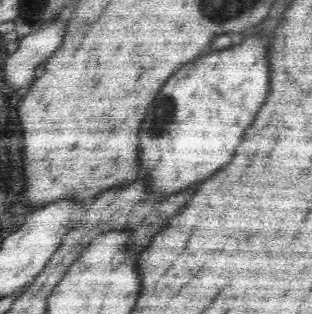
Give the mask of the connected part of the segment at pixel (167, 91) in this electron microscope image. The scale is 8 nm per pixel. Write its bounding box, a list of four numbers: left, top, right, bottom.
[139,37,270,197]

